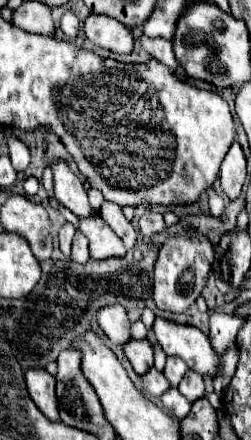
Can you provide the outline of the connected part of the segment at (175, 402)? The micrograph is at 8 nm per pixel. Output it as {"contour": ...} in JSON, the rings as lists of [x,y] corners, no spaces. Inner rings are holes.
{"contour":[[[171,387],[161,399],[163,399],[163,405],[165,405],[167,413],[177,417],[177,419],[183,419],[191,411],[191,403],[175,387]]]}

